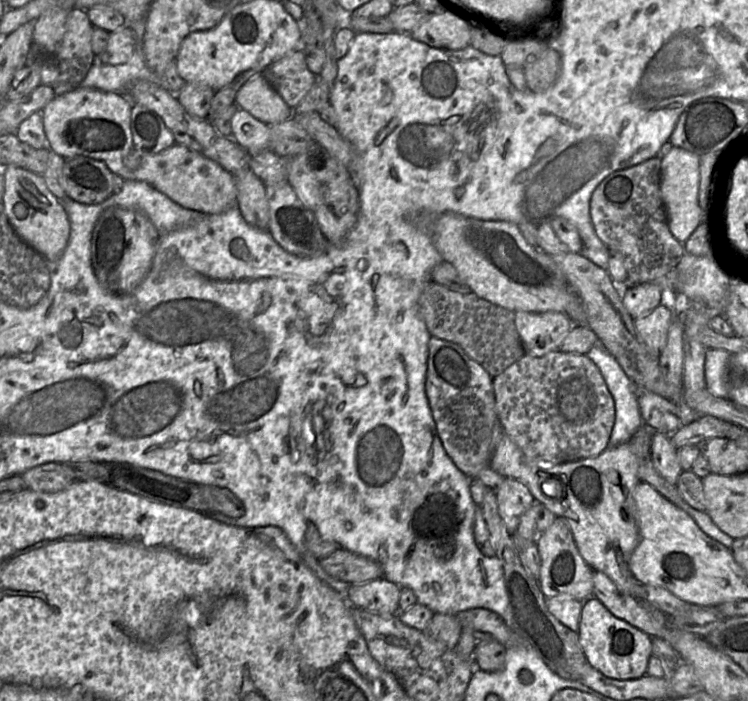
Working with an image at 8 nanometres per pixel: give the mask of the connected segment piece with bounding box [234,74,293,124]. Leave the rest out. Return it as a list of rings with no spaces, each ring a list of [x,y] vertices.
[[[262,74],[253,76],[239,89],[234,103],[265,124],[280,123],[293,115],[292,108]]]

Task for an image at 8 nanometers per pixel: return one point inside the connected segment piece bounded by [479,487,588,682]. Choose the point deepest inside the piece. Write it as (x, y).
(559, 647)

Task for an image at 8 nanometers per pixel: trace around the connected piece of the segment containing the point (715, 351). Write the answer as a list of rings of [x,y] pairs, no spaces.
[[[709,348],[705,357],[705,383],[707,390],[720,398],[728,398],[727,366],[732,354],[721,348]]]

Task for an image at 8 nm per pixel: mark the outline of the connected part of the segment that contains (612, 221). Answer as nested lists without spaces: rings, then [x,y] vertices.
[[[656,156],[638,165],[615,171],[596,187],[590,199],[590,216],[596,234],[608,249],[617,250],[623,255],[628,282],[632,284],[661,280],[678,265],[685,252],[683,243],[669,230],[660,192],[660,167],[661,159]]]

